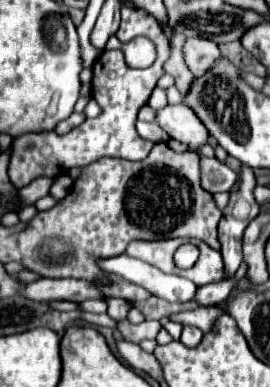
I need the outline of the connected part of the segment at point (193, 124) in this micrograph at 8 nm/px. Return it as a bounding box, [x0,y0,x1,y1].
[156,104,208,150]

